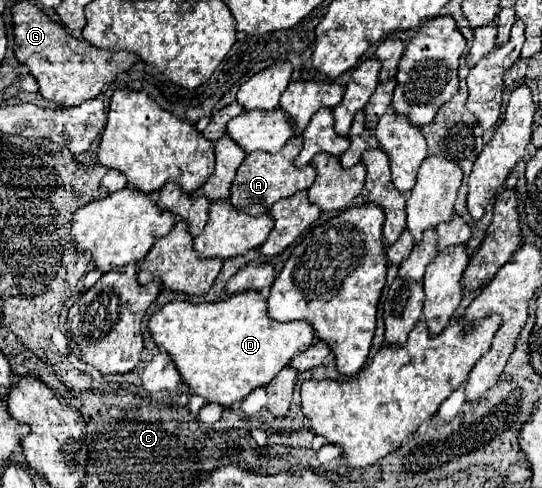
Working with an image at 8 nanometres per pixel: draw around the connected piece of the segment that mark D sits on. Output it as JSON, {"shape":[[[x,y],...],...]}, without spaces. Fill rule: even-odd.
{"shape":[[[255,290],[239,292],[229,298],[219,298],[215,302],[187,302],[187,300],[173,300],[161,306],[149,320],[149,330],[153,340],[159,348],[171,354],[183,382],[207,402],[217,402],[221,406],[237,406],[251,394],[255,388],[269,384],[275,374],[289,364],[295,354],[305,352],[313,340],[315,332],[305,322],[275,322],[267,314],[267,296]]]}

